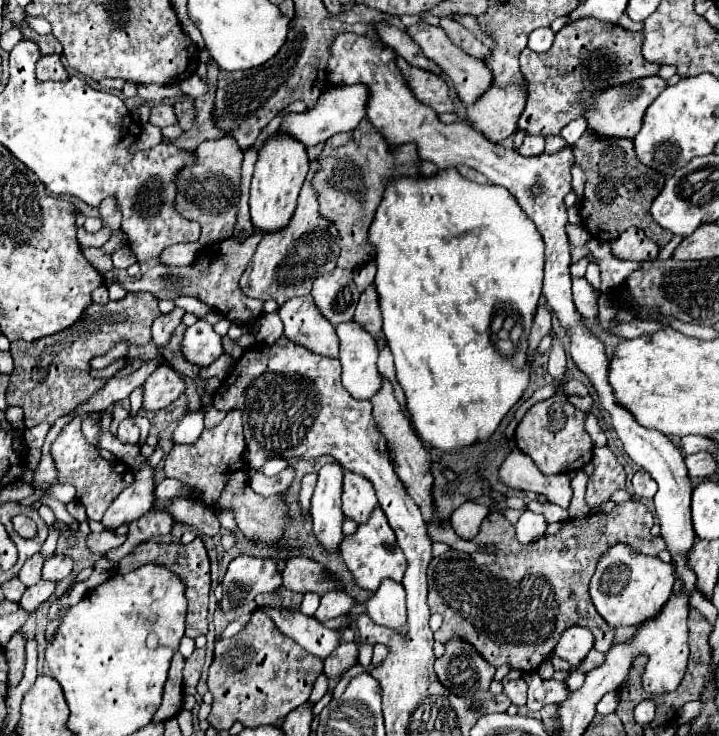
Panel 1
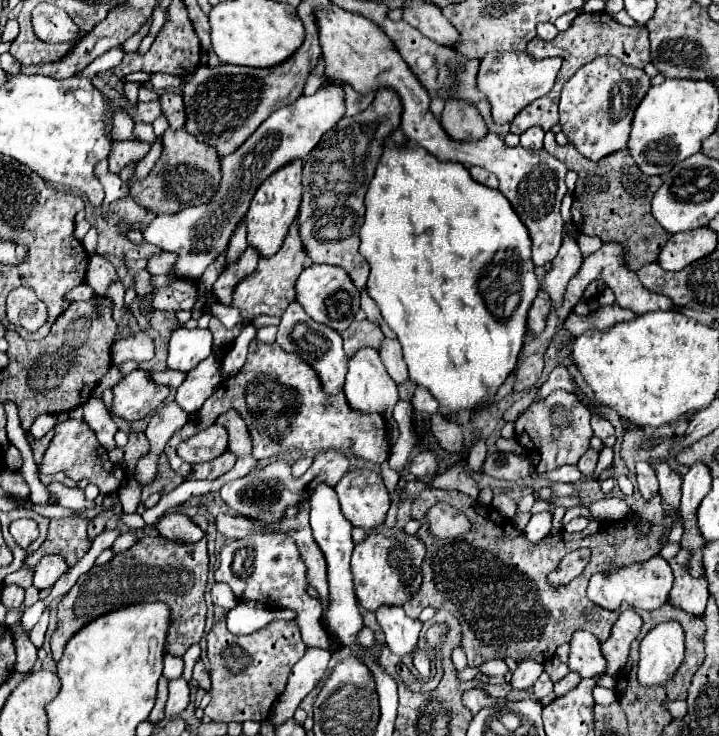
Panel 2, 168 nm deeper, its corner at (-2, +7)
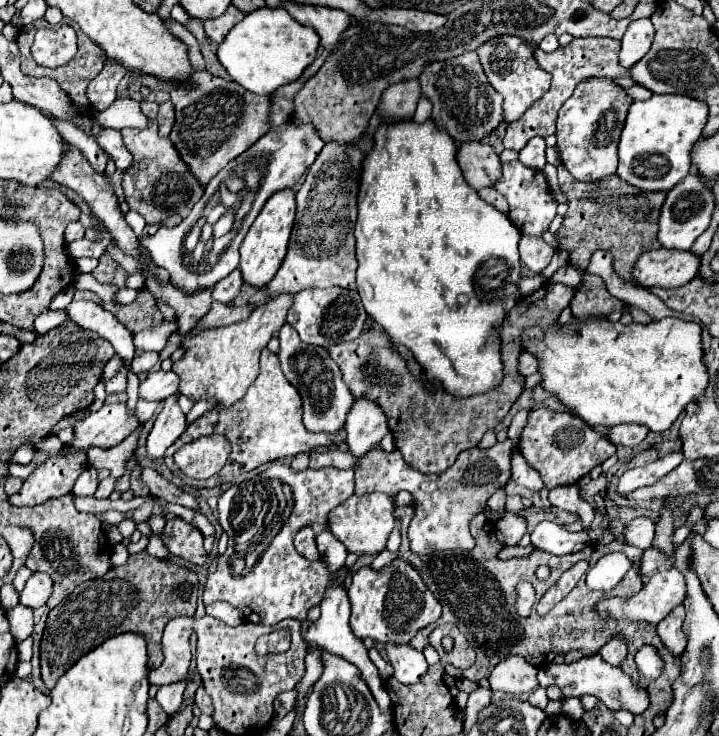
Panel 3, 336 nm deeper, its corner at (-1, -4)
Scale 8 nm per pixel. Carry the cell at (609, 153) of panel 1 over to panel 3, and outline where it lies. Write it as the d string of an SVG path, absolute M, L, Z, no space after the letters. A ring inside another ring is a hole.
M559 165L559 185L569 199L569 211L563 219L561 229L557 231L561 245L559 249L567 249L571 255L571 263L579 269L585 269L589 257L597 249L607 249L613 255L613 269L619 273L621 279L633 281L633 267L635 259L643 251L659 249L661 243L657 241L657 219L661 205L665 201L663 191L639 191L629 183L623 183L617 175L609 175L607 179L599 179L595 183L583 183L569 175L569 171Z

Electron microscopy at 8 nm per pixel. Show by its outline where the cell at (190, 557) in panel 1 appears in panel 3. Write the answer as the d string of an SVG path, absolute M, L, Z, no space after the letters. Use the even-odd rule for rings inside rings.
M141 551L137 555L129 555L127 563L121 567L115 567L107 571L99 579L89 579L87 583L81 583L75 587L75 591L65 599L61 605L51 609L47 627L41 641L41 673L47 689L53 689L57 679L85 653L101 645L105 639L125 633L125 631L137 631L143 633L147 639L147 651L149 651L149 667L157 669L163 663L163 651L161 651L161 635L169 619L175 617L193 617L197 609L197 597L199 597L199 579L197 573L189 567L177 565L169 559L157 559L149 555L147 551Z

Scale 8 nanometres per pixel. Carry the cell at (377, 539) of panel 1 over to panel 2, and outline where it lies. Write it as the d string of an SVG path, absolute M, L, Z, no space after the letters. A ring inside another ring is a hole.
M380 526L362 544L356 544L352 552L354 588L360 606L376 612L380 606L404 606L412 600L422 584L422 558L424 544L416 536L408 536L402 530Z

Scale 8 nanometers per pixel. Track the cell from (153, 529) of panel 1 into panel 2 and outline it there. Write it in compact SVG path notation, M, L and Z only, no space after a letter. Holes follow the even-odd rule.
M168 512L164 514L162 522L158 522L158 532L168 540L178 542L198 542L204 538L204 532L196 526L196 522L180 512Z

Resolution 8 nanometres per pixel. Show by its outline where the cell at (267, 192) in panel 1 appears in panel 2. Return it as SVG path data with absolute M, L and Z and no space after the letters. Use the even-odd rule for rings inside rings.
M296 160L296 164L288 164L288 168L280 168L280 172L274 172L252 198L250 210L246 214L246 228L248 228L248 246L256 248L260 256L270 258L284 242L290 224L294 222L298 208L300 208L300 196L302 196L302 162Z

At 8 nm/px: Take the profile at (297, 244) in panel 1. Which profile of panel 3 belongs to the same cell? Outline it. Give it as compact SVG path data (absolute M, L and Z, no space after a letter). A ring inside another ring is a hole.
M261 287L247 303L251 307L251 315L245 321L205 329L197 337L185 341L183 347L187 347L187 353L173 363L173 371L181 377L179 391L193 397L195 401L215 397L217 407L229 407L239 401L259 375L259 353L267 347L273 333L285 325L291 303L293 295L269 295L269 291Z

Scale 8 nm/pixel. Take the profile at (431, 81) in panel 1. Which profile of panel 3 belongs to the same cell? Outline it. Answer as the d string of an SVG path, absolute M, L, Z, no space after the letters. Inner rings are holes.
M465 141L457 145L457 163L475 189L493 185L501 177L501 161L489 143Z

